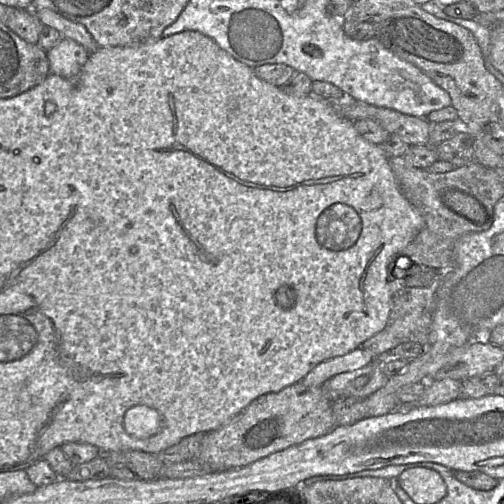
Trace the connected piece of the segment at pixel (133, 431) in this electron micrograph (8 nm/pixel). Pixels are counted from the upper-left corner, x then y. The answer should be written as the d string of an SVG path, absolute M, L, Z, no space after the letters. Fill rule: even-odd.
M146 405L130 407L123 418L126 432L136 438L147 438L161 429L160 413Z

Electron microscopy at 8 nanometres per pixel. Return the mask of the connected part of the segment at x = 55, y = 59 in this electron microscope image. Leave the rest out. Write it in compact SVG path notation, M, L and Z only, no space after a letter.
M62 37L60 41L46 52L50 73L67 78L76 78L87 62L89 52L76 41Z

